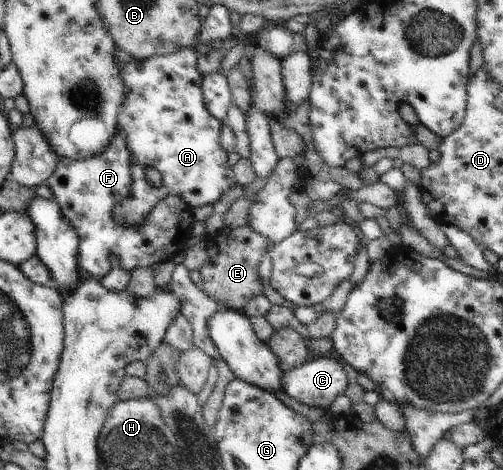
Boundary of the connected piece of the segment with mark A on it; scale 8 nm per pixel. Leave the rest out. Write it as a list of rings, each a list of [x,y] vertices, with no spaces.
[[[194,46],[178,52],[151,56],[138,60],[122,48],[114,49],[115,59],[125,86],[124,100],[118,111],[117,128],[125,135],[126,146],[130,151],[130,175],[132,186],[130,193],[113,208],[113,221],[119,227],[142,227],[147,216],[163,199],[178,195],[192,209],[206,204],[214,204],[222,194],[230,192],[238,185],[233,168],[228,165],[228,153],[222,148],[220,133],[223,122],[214,118],[203,101],[201,89],[203,74],[198,68],[199,53]]]

